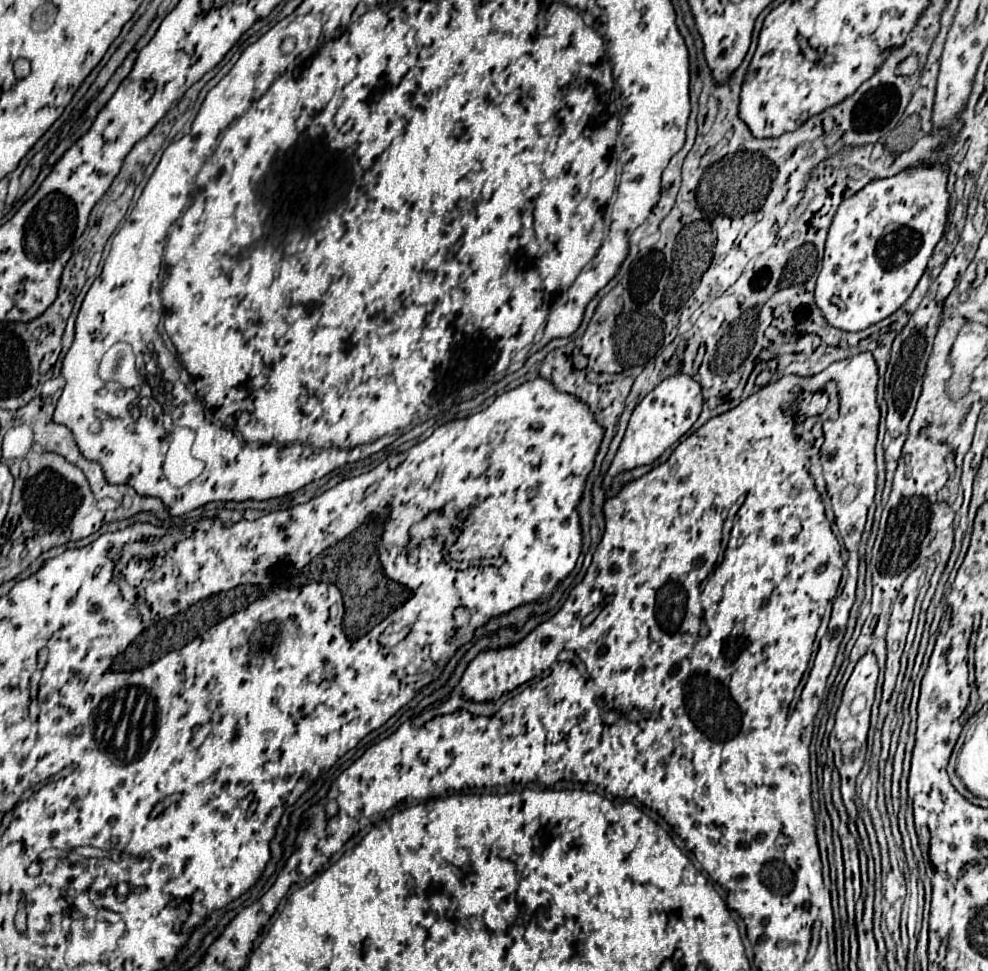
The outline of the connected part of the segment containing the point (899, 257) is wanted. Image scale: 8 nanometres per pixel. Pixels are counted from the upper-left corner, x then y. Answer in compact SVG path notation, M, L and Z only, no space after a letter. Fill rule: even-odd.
M921 164L893 178L867 184L861 192L847 198L839 206L835 220L829 228L823 268L819 272L815 288L815 302L831 326L847 332L869 328L871 324L877 324L879 320L899 310L901 304L911 296L947 224L949 192L945 184L947 184L947 166Z

